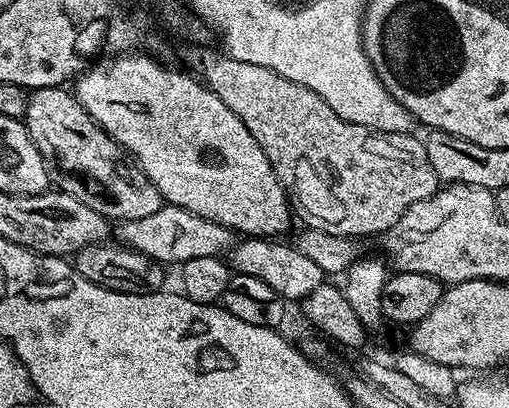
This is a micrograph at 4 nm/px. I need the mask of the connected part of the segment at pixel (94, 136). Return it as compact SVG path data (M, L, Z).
M64 87L31 90L22 118L42 159L54 174L58 189L113 222L154 215L162 204L158 187L150 183L115 139L88 114L75 92L66 90Z

